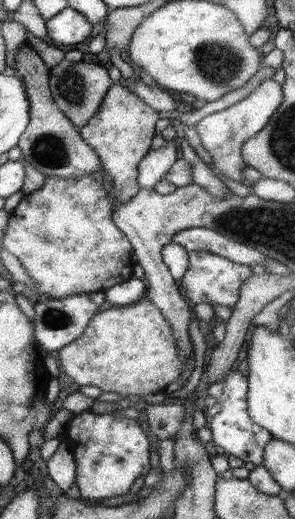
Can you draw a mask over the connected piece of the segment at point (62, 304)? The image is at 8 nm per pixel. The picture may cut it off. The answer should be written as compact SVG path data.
M105 292L82 293L81 295L72 295L62 297L61 299L52 299L44 297L35 304L35 320L33 320L34 335L41 348L45 348L47 355L42 357L43 367L53 378L59 376L60 368L56 358L52 357L50 352L61 350L64 346L71 344L81 337L85 328L89 326L89 320L93 320L99 312L99 307L105 304Z

